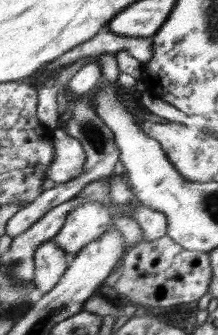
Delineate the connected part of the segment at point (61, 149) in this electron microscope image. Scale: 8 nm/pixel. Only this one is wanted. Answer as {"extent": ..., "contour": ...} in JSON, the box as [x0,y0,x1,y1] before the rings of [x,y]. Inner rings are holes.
{"extent":[48,129,88,183],"contour":[[[54,129],[54,148],[57,157],[50,165],[48,177],[55,183],[64,183],[82,174],[88,155],[84,151],[81,140],[74,139],[66,131]]]}

